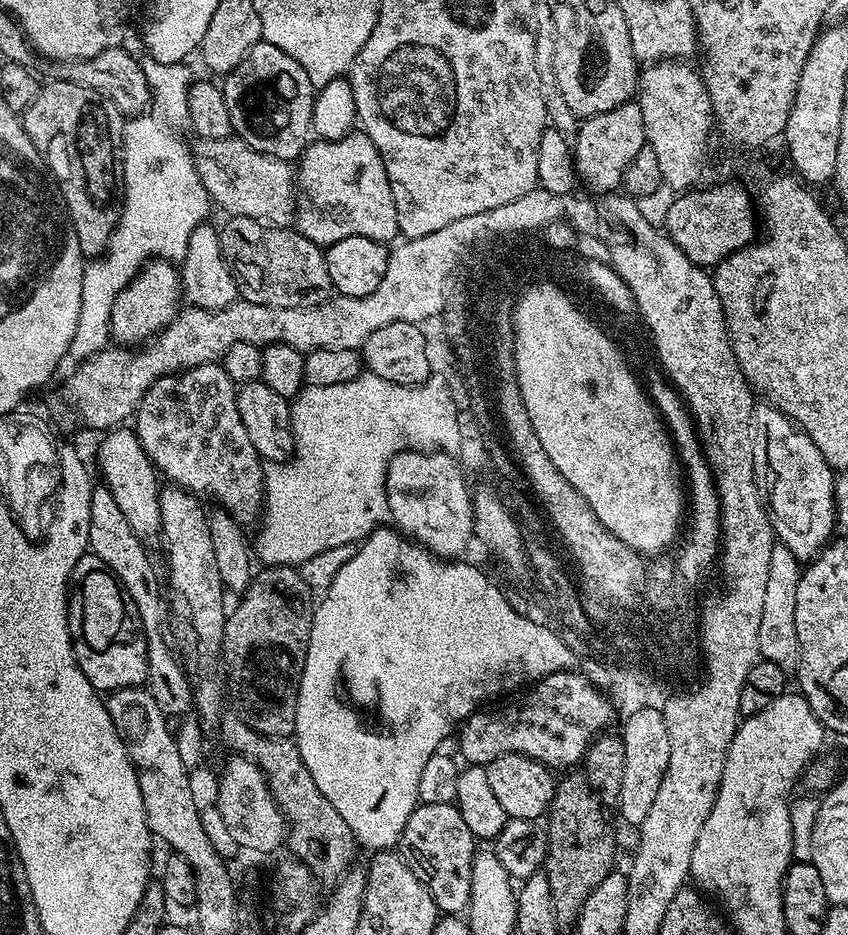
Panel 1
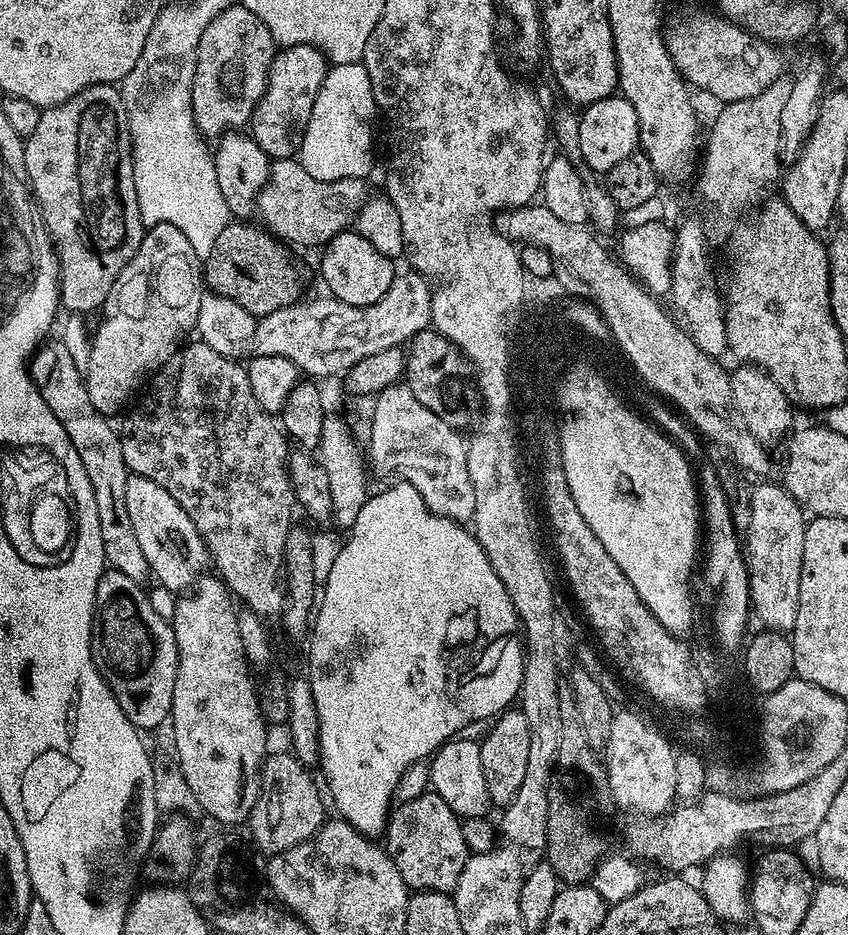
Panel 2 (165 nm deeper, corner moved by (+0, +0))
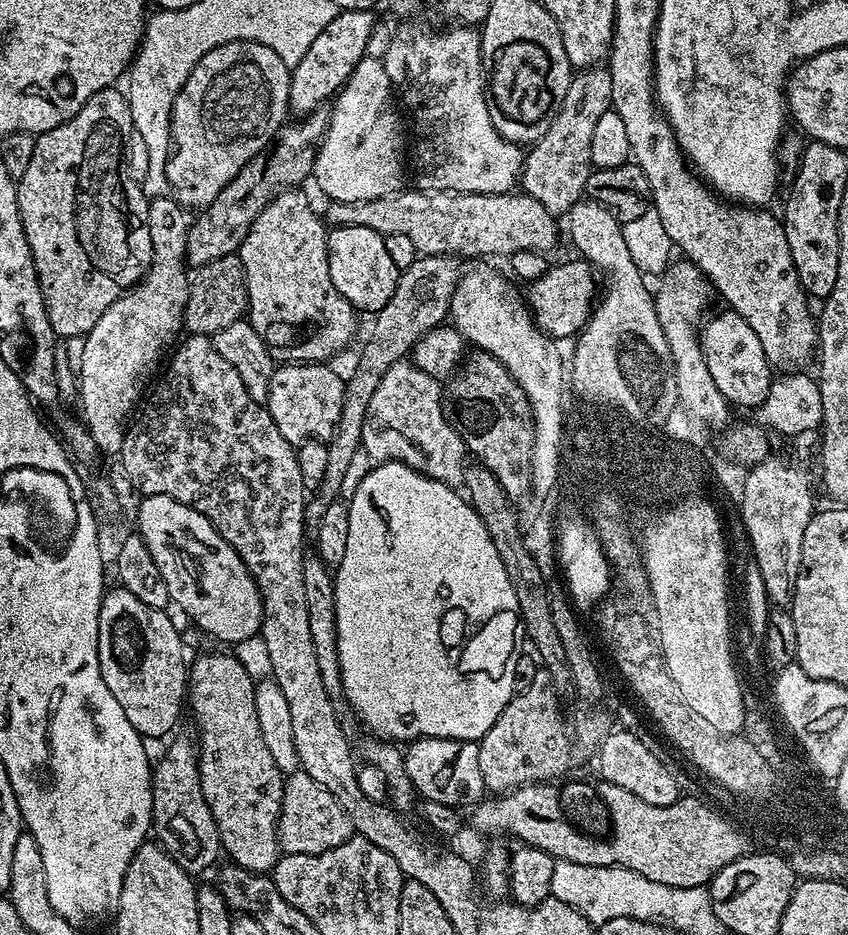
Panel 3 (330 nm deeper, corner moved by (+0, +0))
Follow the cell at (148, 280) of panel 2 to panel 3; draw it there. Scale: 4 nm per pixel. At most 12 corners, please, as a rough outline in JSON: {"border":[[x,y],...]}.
{"border":[[149,201],[151,266],[81,343],[80,414],[119,455],[181,329],[190,222]]}

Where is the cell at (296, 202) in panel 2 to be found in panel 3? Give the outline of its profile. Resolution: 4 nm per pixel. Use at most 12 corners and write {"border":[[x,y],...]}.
{"border":[[401,190],[332,202],[332,226],[406,234],[417,253],[550,252],[525,192]]}

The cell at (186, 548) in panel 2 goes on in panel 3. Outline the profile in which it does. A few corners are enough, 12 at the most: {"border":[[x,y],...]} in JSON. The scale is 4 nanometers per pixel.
{"border":[[146,496],[138,535],[173,605],[235,646],[264,617],[240,555],[198,510]]}

